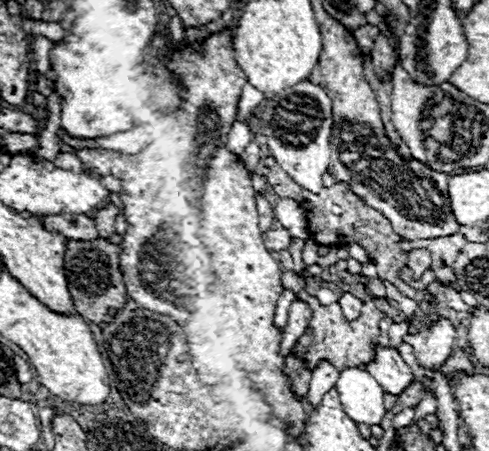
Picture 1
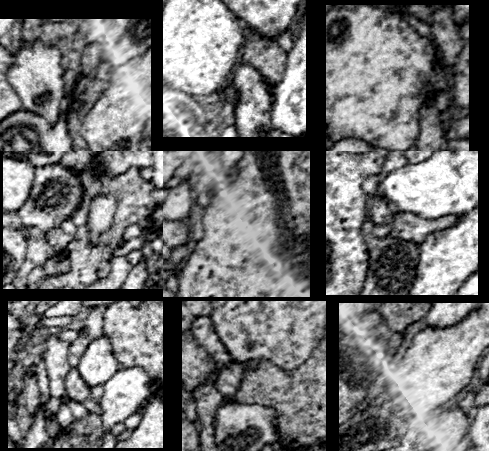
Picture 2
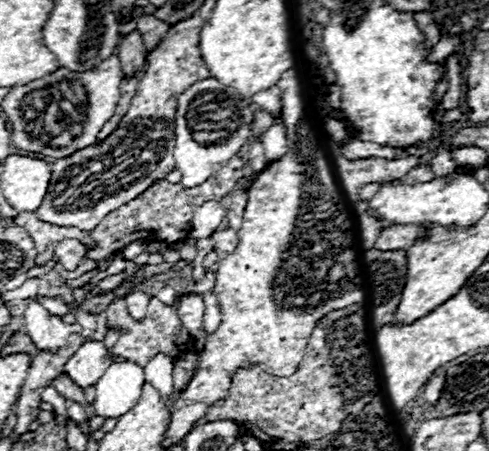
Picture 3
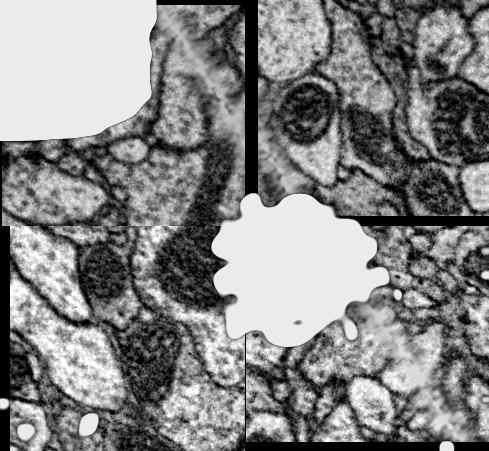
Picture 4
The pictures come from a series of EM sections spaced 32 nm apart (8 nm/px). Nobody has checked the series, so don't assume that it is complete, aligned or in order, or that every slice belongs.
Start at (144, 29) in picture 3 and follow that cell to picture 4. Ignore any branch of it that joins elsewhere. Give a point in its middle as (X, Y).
(374, 24)

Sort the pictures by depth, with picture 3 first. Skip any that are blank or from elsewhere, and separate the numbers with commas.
3, 1, 4, 2

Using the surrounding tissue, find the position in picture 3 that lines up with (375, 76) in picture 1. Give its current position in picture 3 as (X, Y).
(138, 68)

